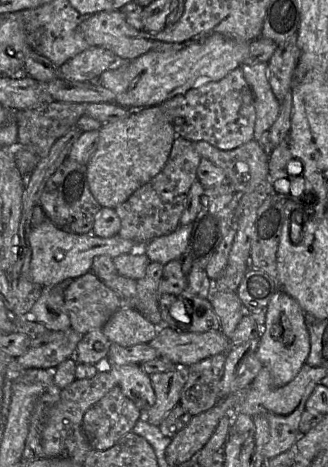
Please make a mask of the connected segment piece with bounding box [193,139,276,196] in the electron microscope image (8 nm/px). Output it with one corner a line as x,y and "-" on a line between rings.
253,139
232,150
220,150
204,141
193,143
201,158
221,168
228,182
239,193
276,194
269,182
269,155
257,140

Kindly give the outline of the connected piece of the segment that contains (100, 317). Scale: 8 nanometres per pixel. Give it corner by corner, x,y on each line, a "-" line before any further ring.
88,272
66,286
64,306
70,318
70,328
84,335
103,328
119,309
120,298
95,274

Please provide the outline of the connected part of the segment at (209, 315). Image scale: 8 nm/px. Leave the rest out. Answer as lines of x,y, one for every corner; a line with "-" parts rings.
187,288
179,295
173,295
183,302
184,311
191,318
188,332
203,333
220,330
220,322
212,305
207,299
201,298

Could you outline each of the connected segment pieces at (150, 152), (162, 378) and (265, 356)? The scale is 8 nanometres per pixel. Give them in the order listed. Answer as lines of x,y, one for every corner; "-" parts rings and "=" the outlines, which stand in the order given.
160,105
134,111
120,120
102,123
96,151
86,164
89,189
102,208
114,209
165,166
176,137
=
181,367
149,376
155,392
155,403
142,414
142,418
154,426
159,426
166,415
179,404
186,376
=
279,289
272,296
265,310
265,324
255,354
269,371
272,387
279,388
292,381
306,363
310,352
309,335
305,326
305,313
297,301
283,290

